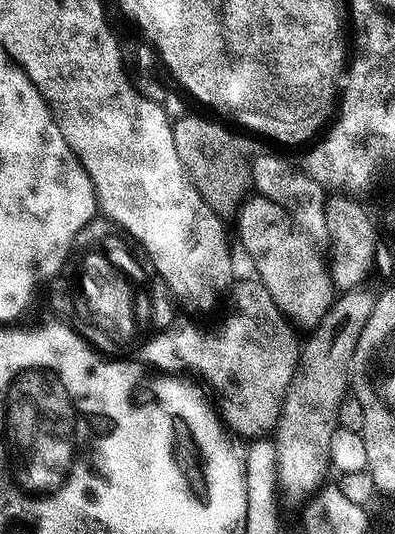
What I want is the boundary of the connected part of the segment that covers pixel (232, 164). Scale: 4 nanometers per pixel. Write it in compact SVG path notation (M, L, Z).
M181 117L173 121L173 138L175 151L179 151L179 159L207 207L213 209L221 219L228 219L229 216L232 218L251 193L251 165L248 160L241 158L232 135L219 122L212 121L209 117Z

